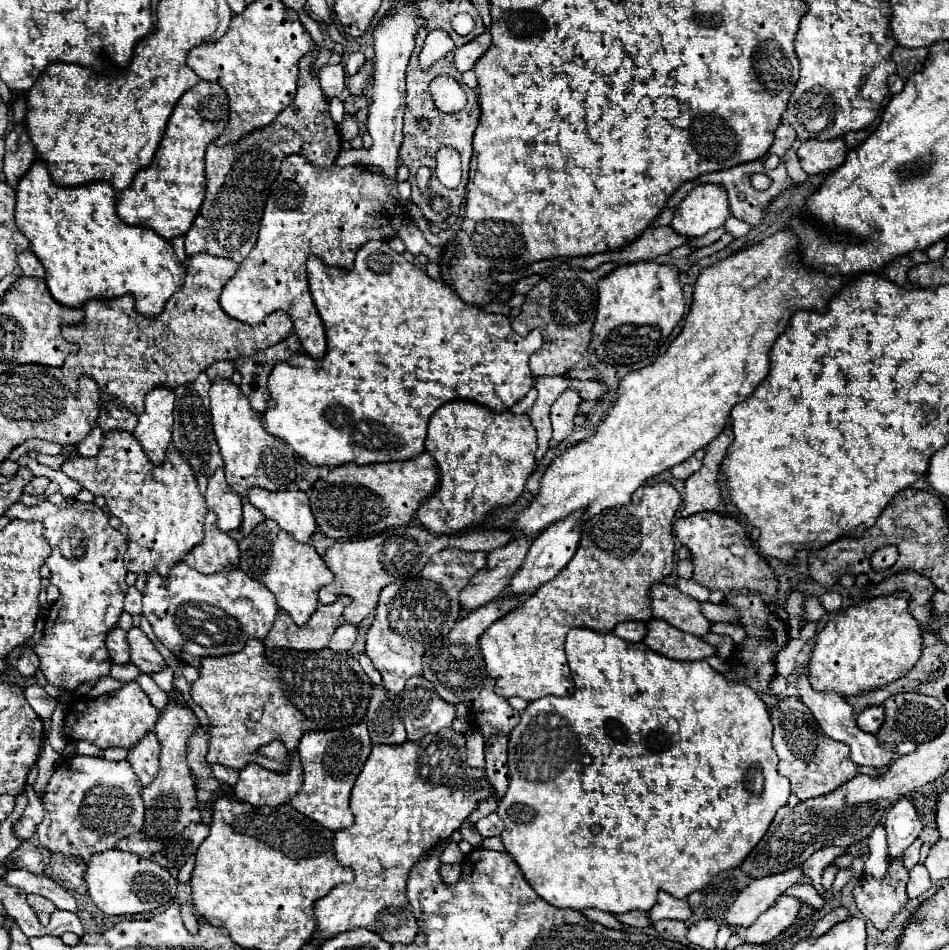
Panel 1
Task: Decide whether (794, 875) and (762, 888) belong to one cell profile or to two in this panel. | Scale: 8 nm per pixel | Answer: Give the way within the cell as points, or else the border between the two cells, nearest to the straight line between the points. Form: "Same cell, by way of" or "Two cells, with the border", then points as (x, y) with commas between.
Same cell, by way of (778, 879)

